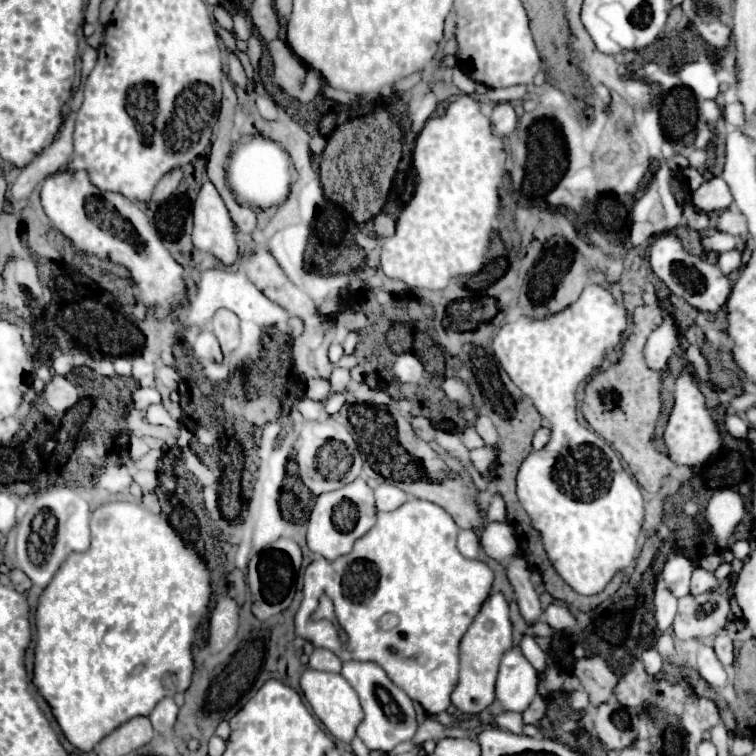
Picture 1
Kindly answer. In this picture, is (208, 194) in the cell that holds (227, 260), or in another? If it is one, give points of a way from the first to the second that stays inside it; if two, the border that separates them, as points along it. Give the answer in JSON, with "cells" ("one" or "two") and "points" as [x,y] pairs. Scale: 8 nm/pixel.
{"cells":"one","points":[[213,227]]}

